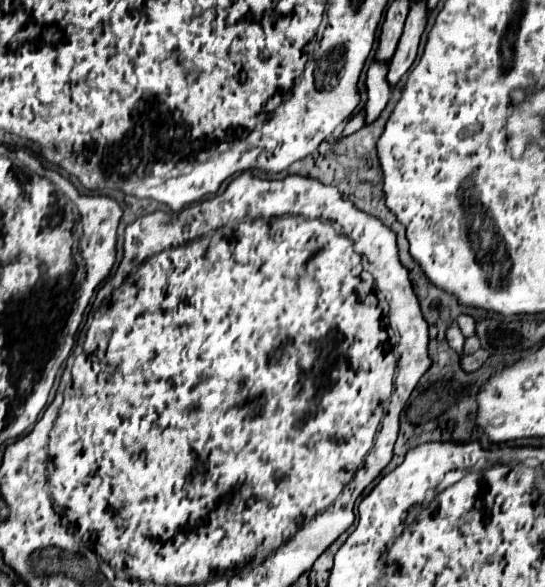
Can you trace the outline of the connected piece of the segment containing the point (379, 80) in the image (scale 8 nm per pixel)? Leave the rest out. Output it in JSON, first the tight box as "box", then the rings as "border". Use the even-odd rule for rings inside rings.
{"box":[366,59,390,123],"border":[[[378,59],[372,61],[366,73],[366,87],[368,87],[368,101],[366,101],[366,123],[374,121],[390,99],[390,83],[386,79],[390,63],[380,63]]]}

